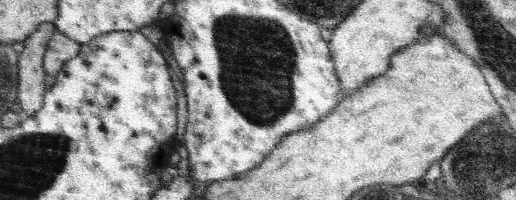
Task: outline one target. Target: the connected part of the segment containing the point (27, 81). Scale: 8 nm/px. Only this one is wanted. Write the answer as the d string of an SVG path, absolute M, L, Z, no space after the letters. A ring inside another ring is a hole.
M48 22L40 26L39 30L25 42L26 47L19 58L20 104L30 118L39 113L45 105L48 92L45 57L57 30L55 22Z

